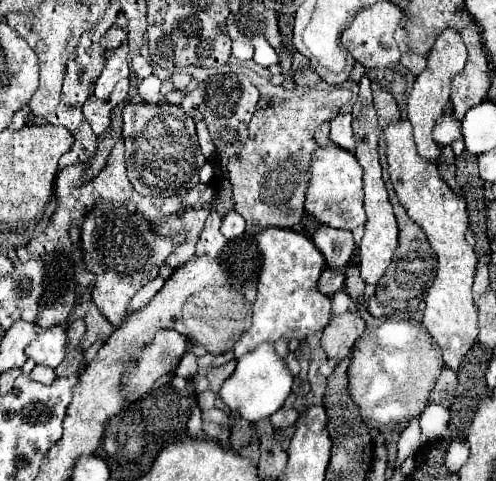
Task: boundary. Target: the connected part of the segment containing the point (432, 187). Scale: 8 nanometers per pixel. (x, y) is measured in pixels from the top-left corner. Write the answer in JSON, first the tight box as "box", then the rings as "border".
{"box":[385,122,479,370],"border":[[[397,122],[393,126],[389,126],[385,132],[385,142],[387,142],[387,158],[389,158],[389,176],[391,176],[391,184],[399,196],[399,202],[405,206],[409,218],[413,218],[413,222],[417,222],[425,234],[427,240],[431,244],[431,248],[437,254],[437,276],[431,284],[431,288],[427,290],[425,296],[425,312],[423,312],[423,326],[427,328],[427,332],[433,336],[433,340],[439,344],[441,352],[443,352],[443,362],[447,368],[451,370],[459,370],[459,364],[463,360],[463,356],[473,348],[479,328],[477,328],[477,308],[473,304],[473,276],[475,276],[475,266],[477,266],[477,254],[475,250],[467,244],[465,240],[465,232],[469,226],[467,220],[467,210],[465,210],[465,200],[455,194],[439,176],[435,164],[425,162],[425,158],[421,158],[417,154],[415,142],[413,142],[413,126],[409,122]]]}

